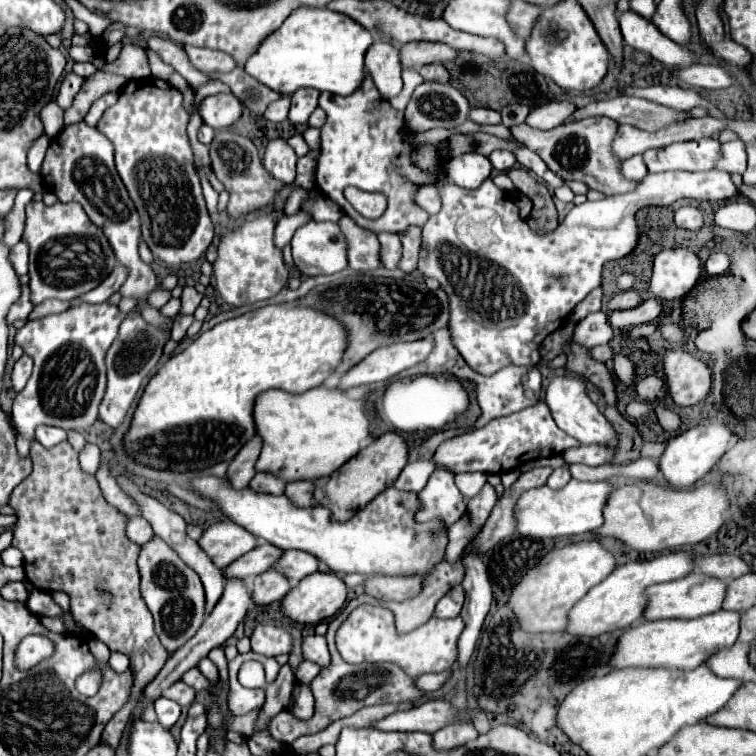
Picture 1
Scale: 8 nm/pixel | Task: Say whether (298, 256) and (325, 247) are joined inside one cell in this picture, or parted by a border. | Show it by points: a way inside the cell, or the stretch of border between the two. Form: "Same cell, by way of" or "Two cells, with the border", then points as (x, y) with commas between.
Same cell, by way of (315, 254)

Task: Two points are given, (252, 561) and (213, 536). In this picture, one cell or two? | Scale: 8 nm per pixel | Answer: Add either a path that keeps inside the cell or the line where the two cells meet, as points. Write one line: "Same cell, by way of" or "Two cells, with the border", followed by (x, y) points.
Two cells, with the border (224, 569), (234, 564), (235, 560), (244, 556), (247, 552), (252, 552), (258, 546), (259, 540)

